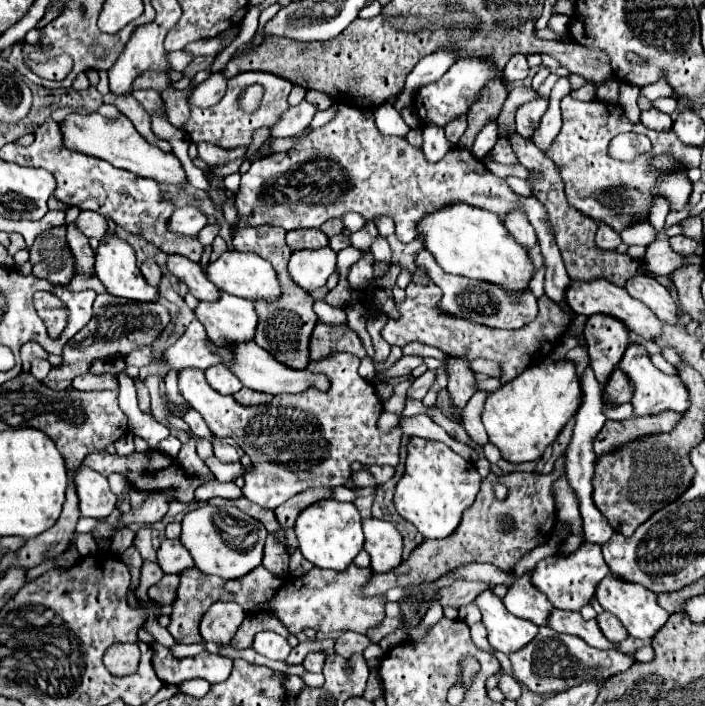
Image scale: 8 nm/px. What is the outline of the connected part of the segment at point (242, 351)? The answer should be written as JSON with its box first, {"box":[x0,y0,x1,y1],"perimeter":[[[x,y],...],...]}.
{"box":[229,341,329,395],"perimeter":[[[249,341],[249,343],[241,343],[237,345],[233,351],[233,365],[229,363],[229,367],[233,369],[233,373],[237,375],[237,379],[249,387],[249,389],[255,389],[255,391],[261,391],[261,393],[271,393],[271,395],[279,395],[279,393],[303,393],[303,389],[309,389],[309,387],[315,387],[319,391],[327,391],[329,389],[329,381],[327,377],[319,375],[319,373],[311,373],[307,369],[303,371],[297,371],[297,369],[291,369],[279,361],[275,361],[265,349],[261,349],[255,341]]]}

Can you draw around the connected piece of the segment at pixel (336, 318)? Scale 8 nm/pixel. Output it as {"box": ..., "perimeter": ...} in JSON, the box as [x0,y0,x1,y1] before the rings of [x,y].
{"box":[315,301,347,325],"perimeter":[[[317,301],[315,303],[315,313],[317,317],[327,323],[327,325],[345,325],[347,319],[345,319],[345,309],[337,309],[337,307],[329,307],[327,303],[323,301]]]}

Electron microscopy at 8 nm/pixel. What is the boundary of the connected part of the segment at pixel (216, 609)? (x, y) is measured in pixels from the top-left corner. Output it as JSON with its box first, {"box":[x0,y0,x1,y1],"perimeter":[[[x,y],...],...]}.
{"box":[201,601,247,645],"perimeter":[[[231,601],[213,603],[201,621],[203,641],[213,641],[213,643],[221,643],[221,645],[229,643],[245,617],[247,615],[243,613],[243,607],[239,607]]]}

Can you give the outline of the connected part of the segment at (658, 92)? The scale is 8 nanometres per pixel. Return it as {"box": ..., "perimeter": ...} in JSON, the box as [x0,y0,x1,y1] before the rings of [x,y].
{"box":[641,79,677,99],"perimeter":[[[659,79],[657,83],[651,83],[647,87],[641,89],[641,95],[645,95],[647,99],[659,99],[659,97],[671,97],[677,99],[675,93],[671,93],[671,85],[665,79]]]}

